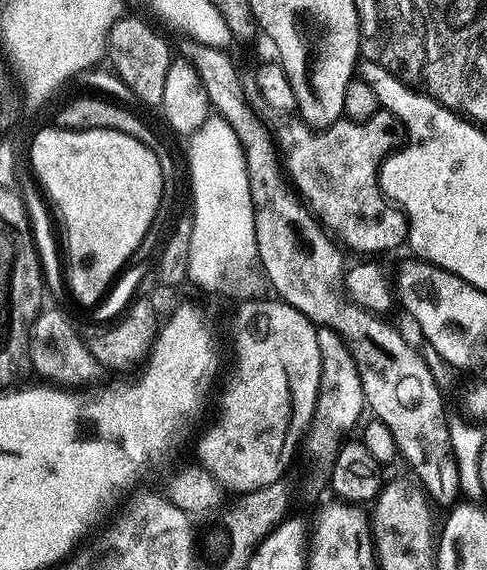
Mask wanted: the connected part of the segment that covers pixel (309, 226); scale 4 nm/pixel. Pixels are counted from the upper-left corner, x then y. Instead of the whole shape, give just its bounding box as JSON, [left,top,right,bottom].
[181,40,461,508]

